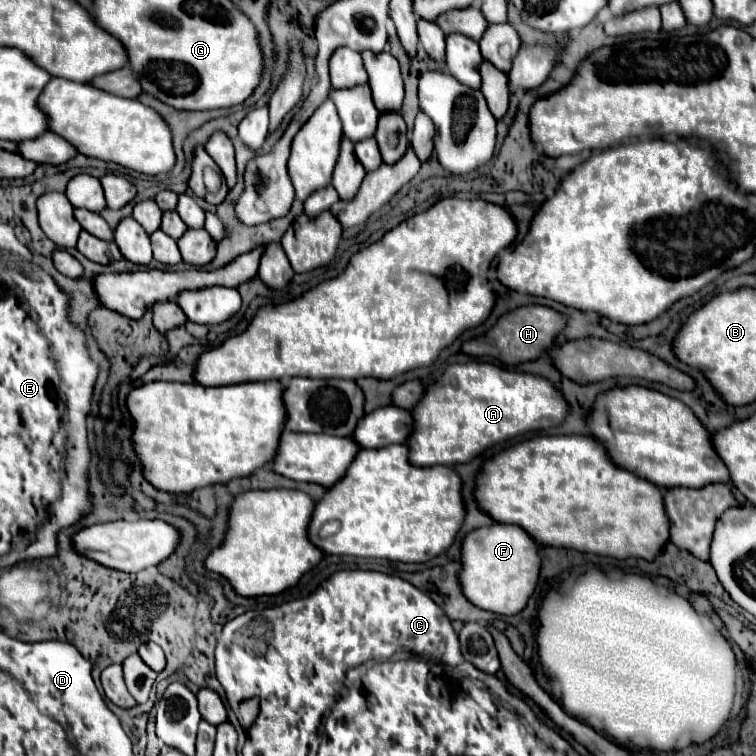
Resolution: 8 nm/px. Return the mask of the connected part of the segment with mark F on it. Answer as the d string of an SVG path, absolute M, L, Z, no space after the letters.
M495 523L491 527L471 531L463 541L463 569L459 575L463 593L481 609L499 615L519 613L537 587L541 573L541 549L543 547L519 525Z

